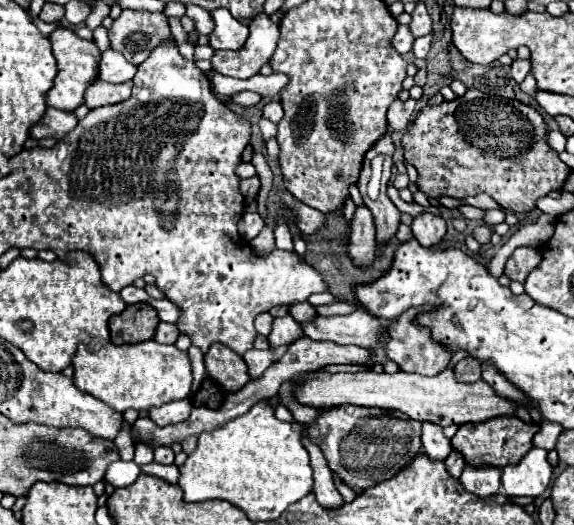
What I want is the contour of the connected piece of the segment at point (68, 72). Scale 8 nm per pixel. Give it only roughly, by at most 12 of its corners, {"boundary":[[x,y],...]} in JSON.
{"boundary":[[70,28],[54,30],[52,108],[74,112],[98,78],[100,50]]}

